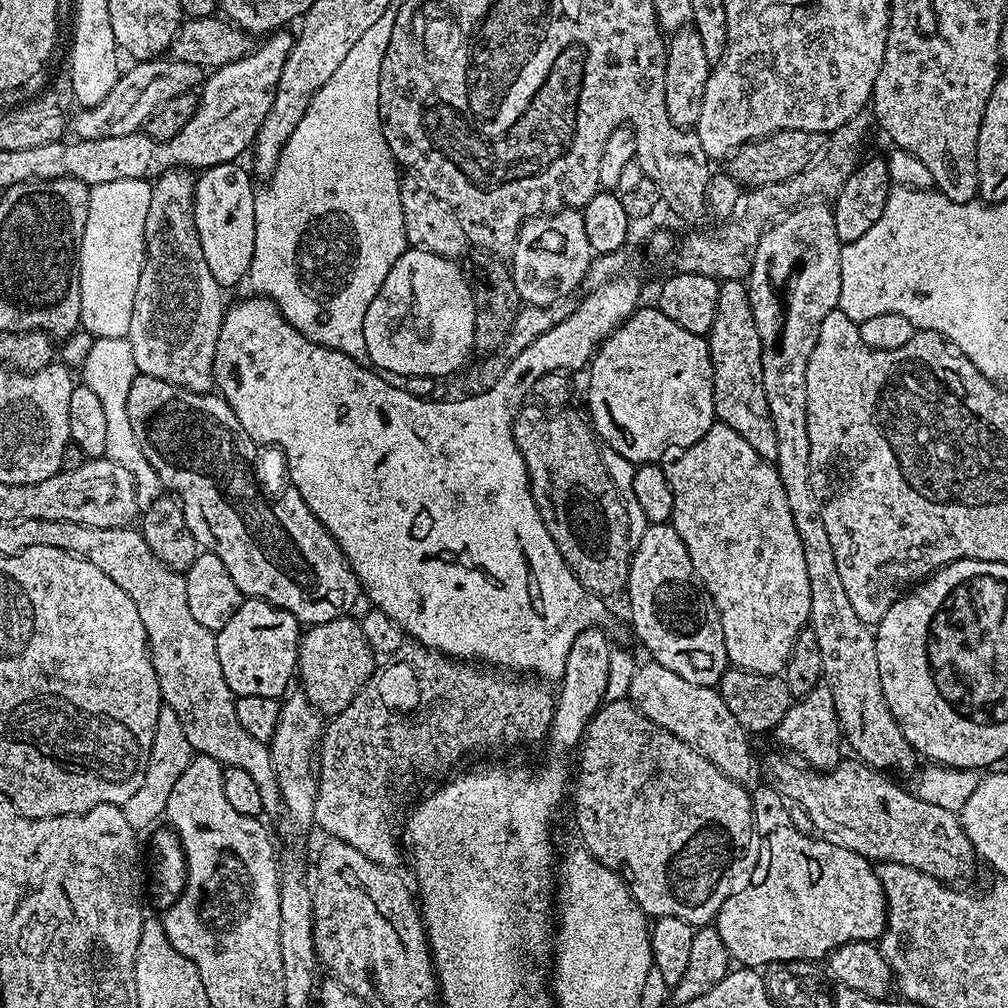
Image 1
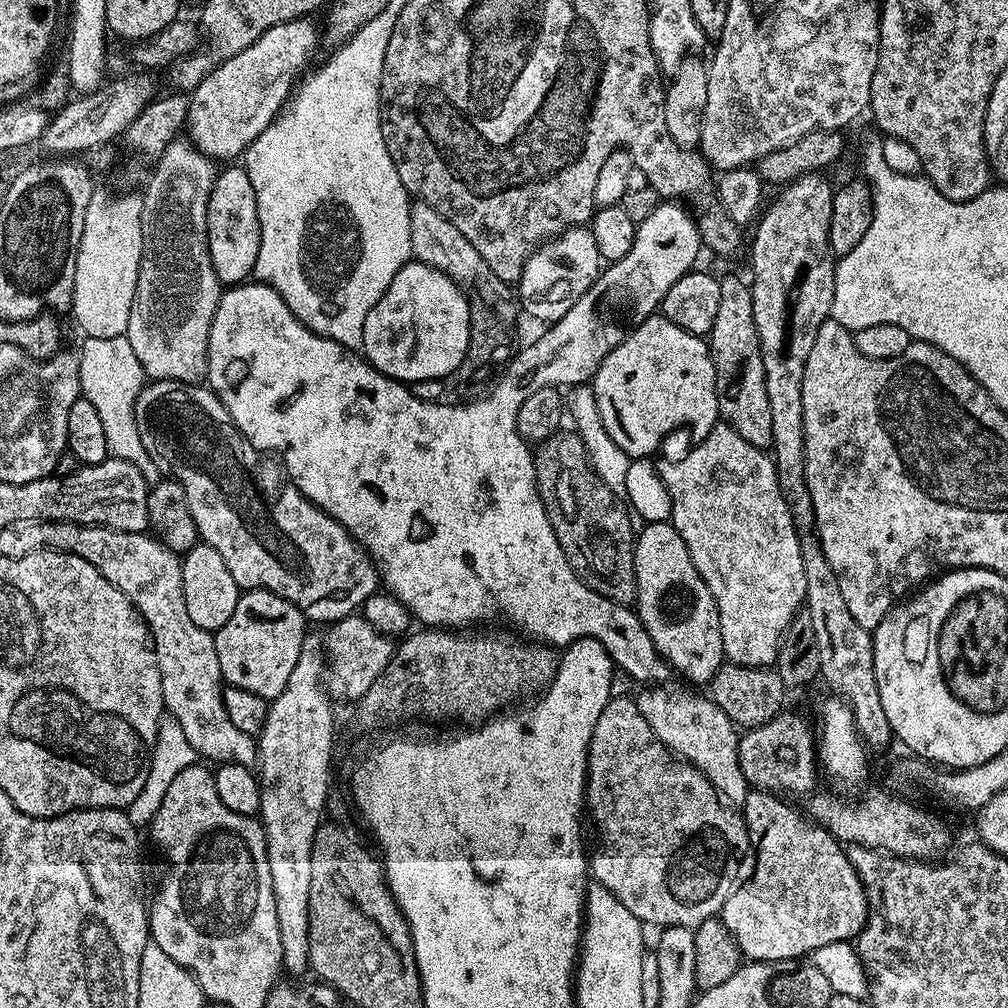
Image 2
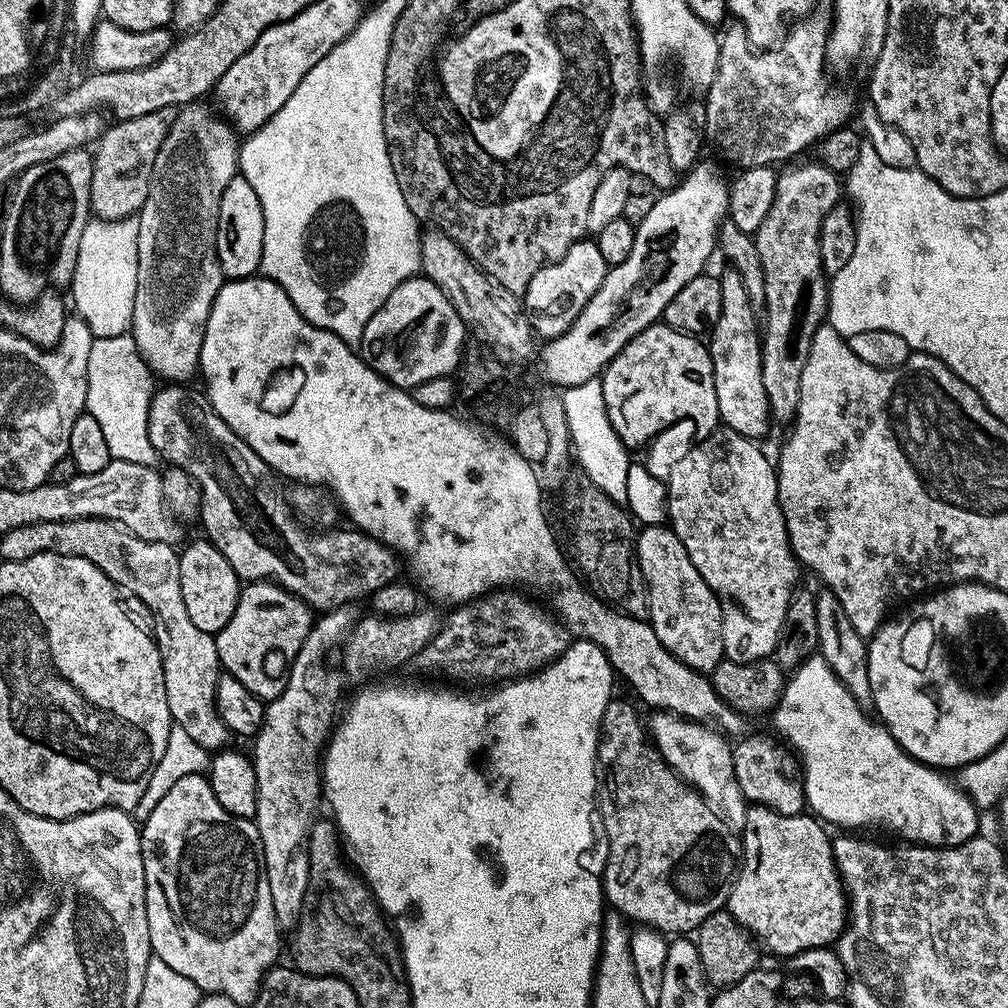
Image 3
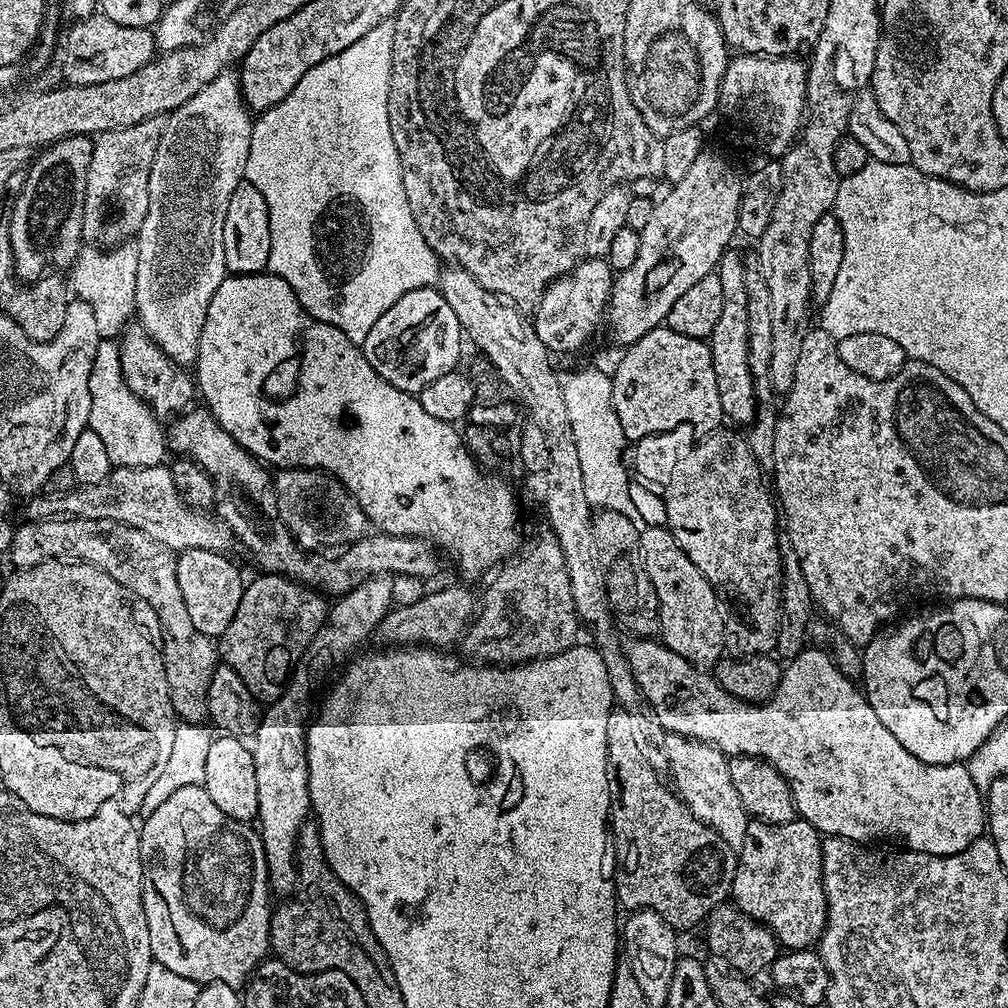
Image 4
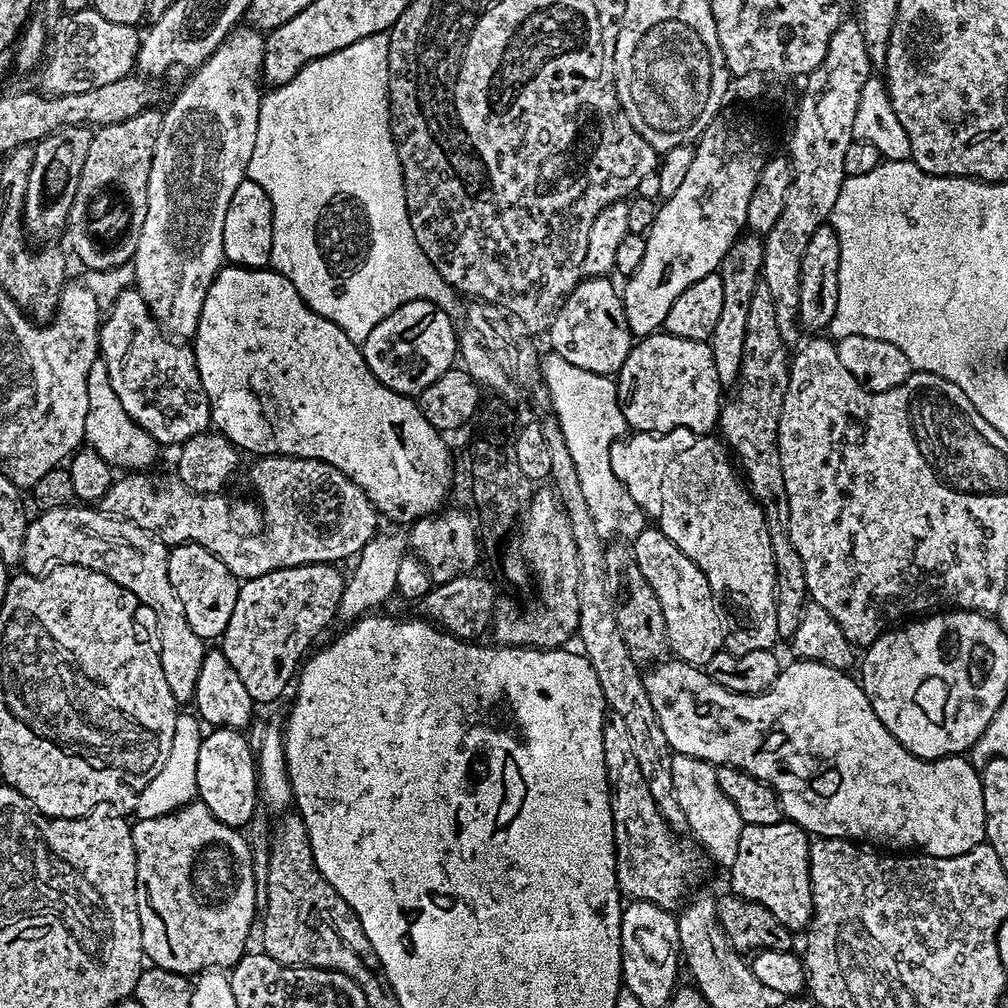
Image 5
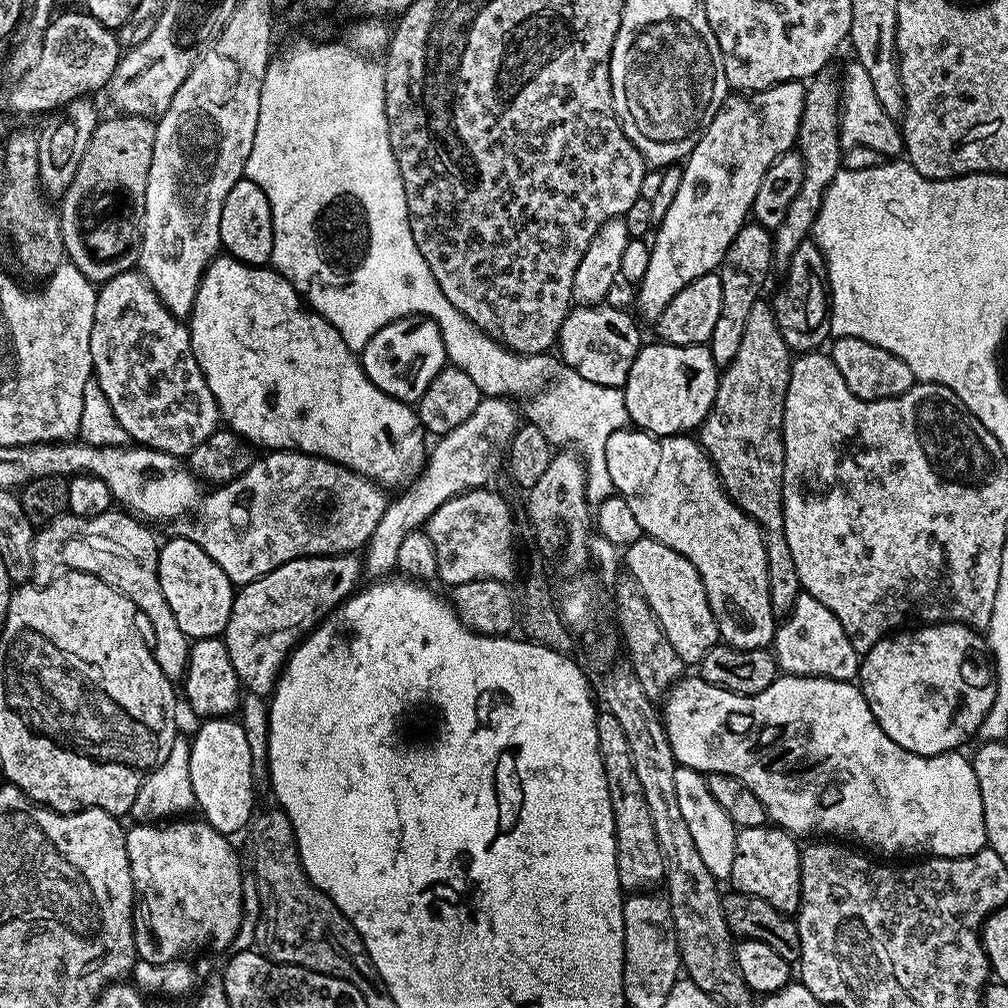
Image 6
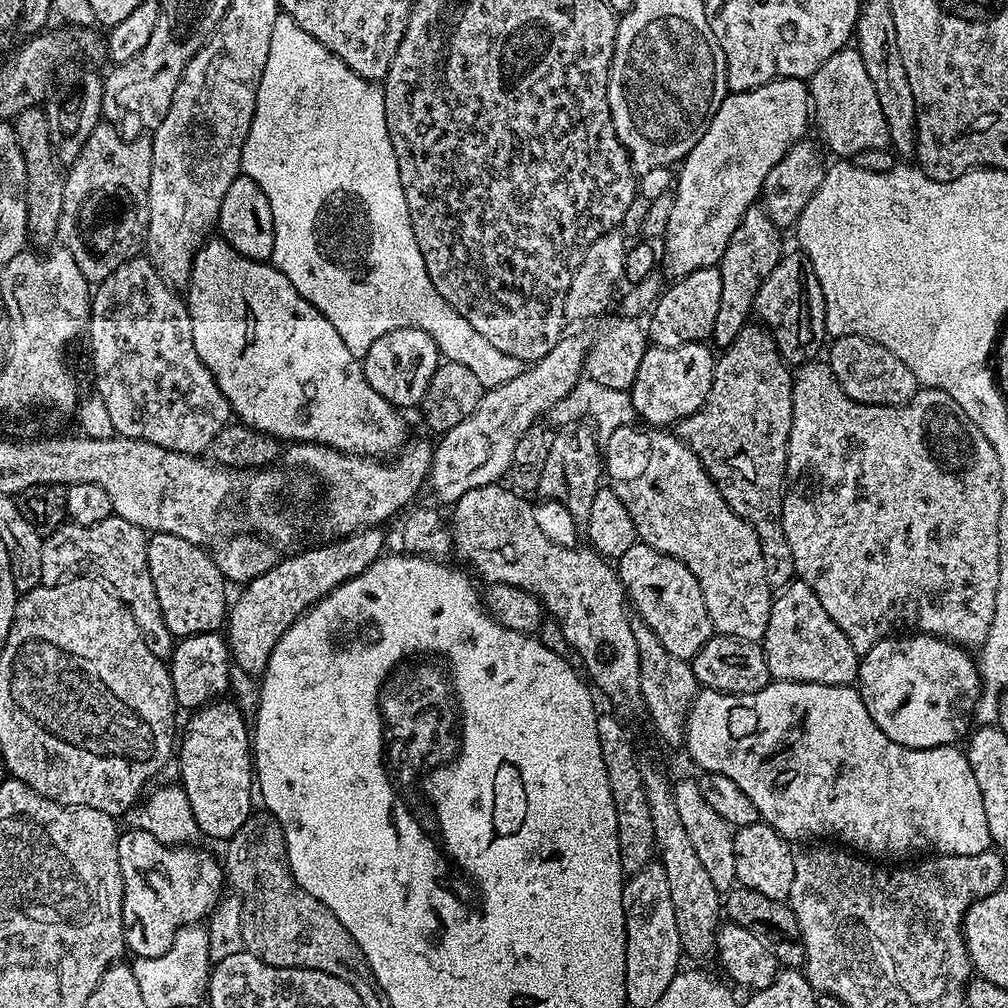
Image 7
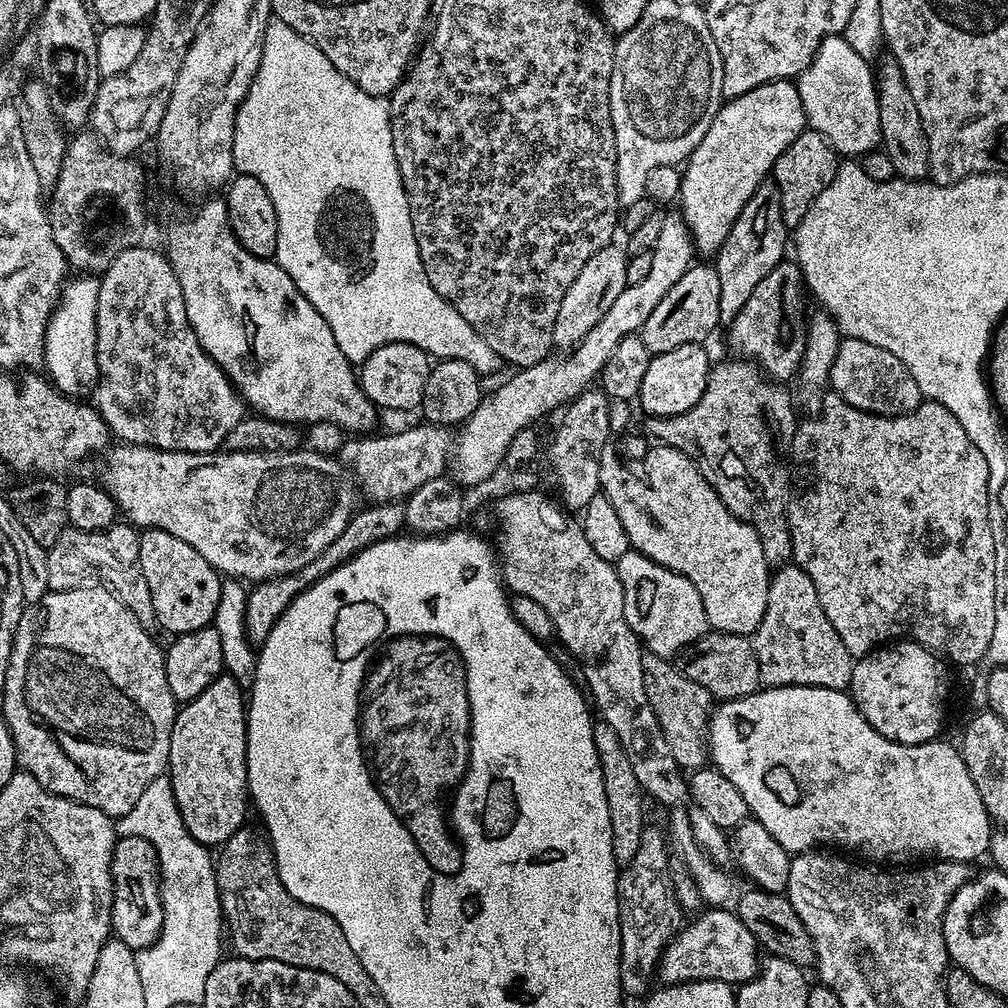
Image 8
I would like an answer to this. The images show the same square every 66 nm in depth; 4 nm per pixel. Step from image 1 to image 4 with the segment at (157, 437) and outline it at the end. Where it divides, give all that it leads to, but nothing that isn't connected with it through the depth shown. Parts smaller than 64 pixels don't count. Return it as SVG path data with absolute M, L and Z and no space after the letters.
M199 407L181 412L169 423L172 425L167 425L167 447L171 451L173 448L177 457L193 460L198 466L202 466L202 470L206 470L206 474L212 479L215 515L221 524L228 527L233 541L237 545L241 544L252 555L253 562L260 570L287 576L289 580L307 584L309 588L332 598L354 590L354 586L372 576L429 578L439 570L441 557L437 549L417 536L372 534L376 536L369 535L363 540L355 540L339 554L321 554L316 550L301 548L288 533L286 525L280 521L280 512L276 509L276 489L269 469L251 456L229 432L222 430L207 407Z

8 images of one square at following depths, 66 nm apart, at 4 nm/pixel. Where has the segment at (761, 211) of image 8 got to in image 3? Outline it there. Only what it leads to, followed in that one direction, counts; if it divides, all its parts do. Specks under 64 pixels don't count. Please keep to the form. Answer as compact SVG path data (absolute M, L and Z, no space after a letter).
M725 267L718 279L722 286L722 314L707 337L706 347L712 359L720 424L742 434L747 440L760 442L768 432L770 413L766 386L762 386L762 332L758 327L758 309L750 302L750 294L746 294L738 270Z

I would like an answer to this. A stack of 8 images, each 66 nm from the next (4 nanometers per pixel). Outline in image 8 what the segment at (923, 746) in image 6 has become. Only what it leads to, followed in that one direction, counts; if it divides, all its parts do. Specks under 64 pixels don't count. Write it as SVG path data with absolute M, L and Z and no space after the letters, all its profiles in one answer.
M892 642L883 650L873 650L866 658L853 663L850 695L874 730L899 744L923 744L925 740L934 740L941 735L940 715L944 712L944 699L948 696L948 672L943 666L946 666L945 661L921 644Z

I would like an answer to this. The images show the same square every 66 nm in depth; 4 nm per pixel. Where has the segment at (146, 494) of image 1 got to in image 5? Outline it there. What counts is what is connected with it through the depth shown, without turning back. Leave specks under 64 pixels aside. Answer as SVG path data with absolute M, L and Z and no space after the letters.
M97 359L91 364L90 372L87 375L87 397L90 405L87 406L86 430L84 431L85 443L94 449L107 464L118 470L144 470L140 468L148 467L156 458L160 446L152 435L142 430L137 423L124 411L122 402L118 401L118 396L109 382L109 374L106 372L104 360Z

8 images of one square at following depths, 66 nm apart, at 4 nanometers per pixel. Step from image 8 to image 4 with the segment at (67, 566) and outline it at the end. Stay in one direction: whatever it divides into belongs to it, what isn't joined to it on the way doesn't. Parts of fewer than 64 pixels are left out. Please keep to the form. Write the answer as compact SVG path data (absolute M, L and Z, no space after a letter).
M61 515L59 518L28 518L25 521L25 524L15 525L12 545L6 553L7 559L12 559L11 567L16 570L33 568L48 560L92 564L110 574L114 582L124 587L125 593L145 600L160 623L159 643L162 645L168 697L173 710L183 723L203 725L208 720L208 690L218 663L218 648L212 645L215 644L213 637L194 630L186 602L182 602L176 556L171 550L142 534L142 530L134 530L118 520Z

